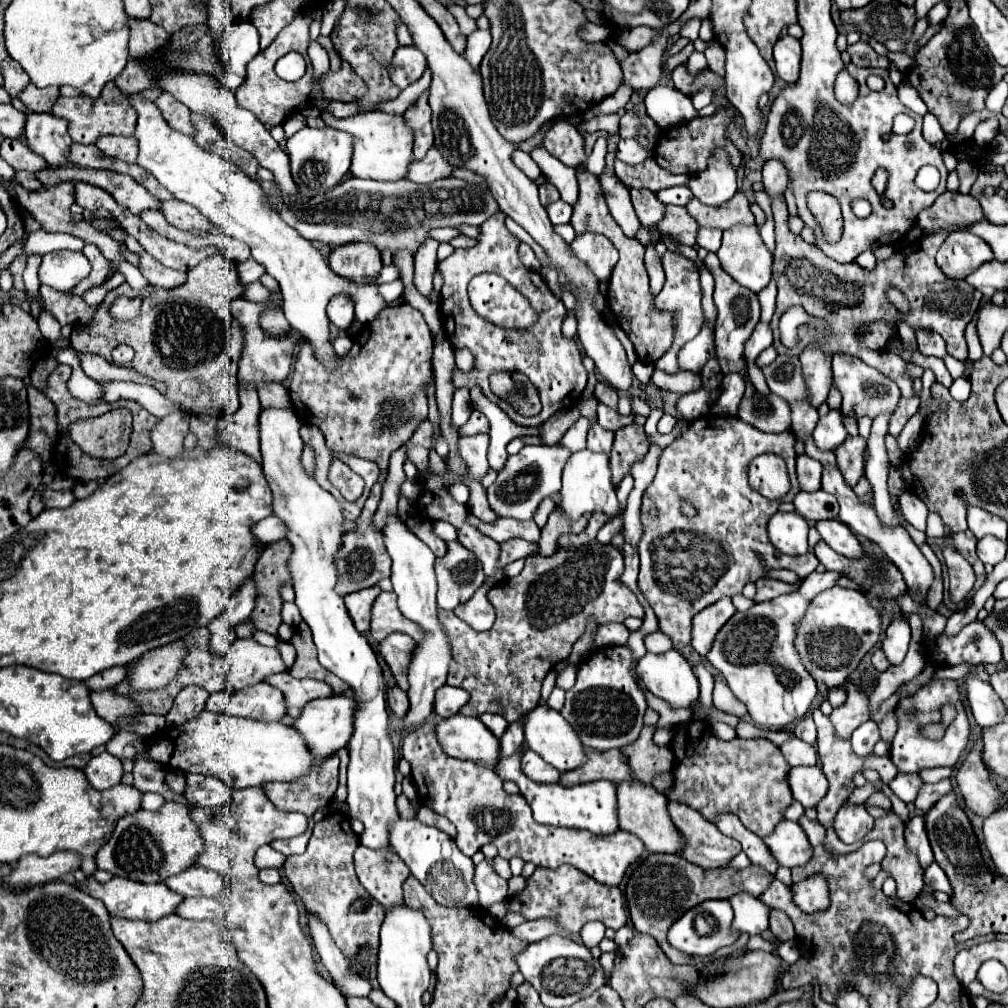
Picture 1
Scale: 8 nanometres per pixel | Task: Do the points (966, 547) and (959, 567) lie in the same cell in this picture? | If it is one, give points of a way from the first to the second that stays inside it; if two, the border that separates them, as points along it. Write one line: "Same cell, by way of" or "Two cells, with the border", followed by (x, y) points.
Two cells, with the border (944, 546), (952, 546), (955, 552), (962, 555), (975, 571), (976, 582), (969, 594), (969, 599)

